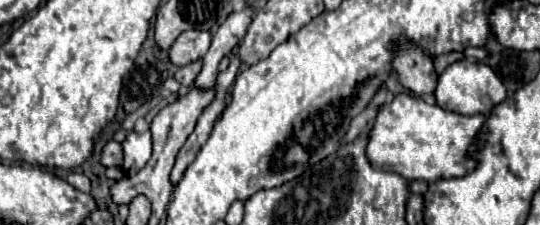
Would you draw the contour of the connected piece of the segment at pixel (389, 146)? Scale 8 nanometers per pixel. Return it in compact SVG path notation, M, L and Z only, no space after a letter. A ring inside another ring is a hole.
M396 94L390 104L378 108L376 120L372 122L366 156L376 170L396 172L406 180L434 182L438 178L456 178L474 170L476 162L468 156L468 148L476 138L482 122L482 114L464 116L442 110L414 94Z

